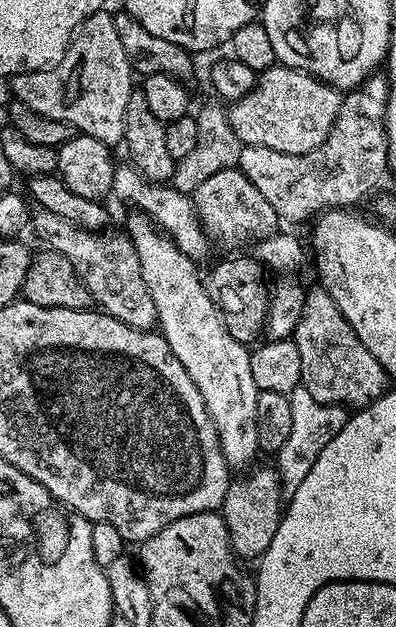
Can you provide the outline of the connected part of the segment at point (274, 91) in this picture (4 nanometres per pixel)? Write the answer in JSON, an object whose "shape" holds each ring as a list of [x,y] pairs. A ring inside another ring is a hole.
{"shape":[[[277,64],[263,71],[256,79],[255,88],[237,102],[231,103],[227,111],[230,124],[241,144],[258,148],[274,148],[274,152],[305,154],[314,152],[318,144],[328,139],[330,128],[334,128],[334,120],[340,111],[341,101],[341,91],[335,86],[326,84],[321,78],[307,74],[304,70],[293,70],[290,66]]]}

